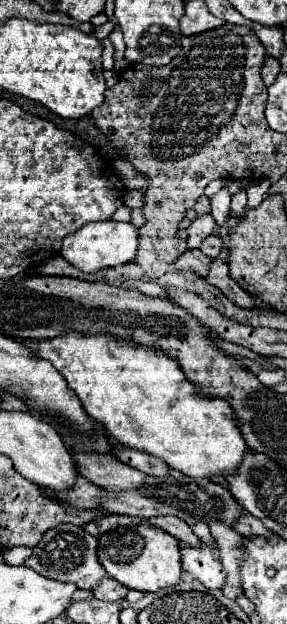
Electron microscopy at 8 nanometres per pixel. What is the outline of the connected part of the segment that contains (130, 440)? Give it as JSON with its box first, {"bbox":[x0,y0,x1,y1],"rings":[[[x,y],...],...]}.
{"bbox":[29,332,249,480],"rings":[[[69,332],[51,340],[31,340],[29,346],[39,350],[39,356],[45,360],[51,360],[67,384],[71,384],[71,390],[79,396],[83,408],[91,412],[91,418],[99,420],[107,428],[109,436],[113,436],[123,446],[157,456],[171,468],[205,480],[237,474],[239,464],[249,454],[249,446],[241,436],[237,416],[227,400],[205,400],[205,396],[199,394],[195,386],[185,378],[179,364],[161,352],[137,344],[115,342],[115,338],[107,334],[87,336],[77,332]]]}

